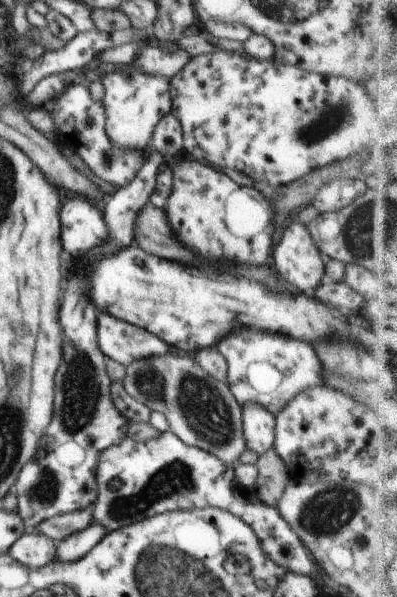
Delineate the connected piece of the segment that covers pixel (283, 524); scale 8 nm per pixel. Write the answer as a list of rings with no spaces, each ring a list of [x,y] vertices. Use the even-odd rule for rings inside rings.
[[[168,430],[150,442],[134,442],[127,436],[124,440],[105,448],[99,454],[95,475],[97,499],[93,504],[93,520],[101,524],[108,533],[168,511],[218,507],[241,518],[256,533],[262,550],[278,566],[284,567],[286,572],[306,575],[312,579],[318,579],[321,576],[320,566],[314,562],[293,528],[290,528],[290,525],[280,516],[277,507],[268,506],[258,499],[254,487],[246,488],[237,479],[234,466],[226,466],[217,456],[207,450],[187,445]]]

